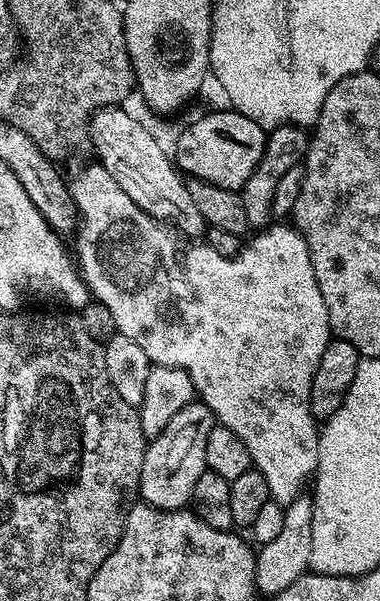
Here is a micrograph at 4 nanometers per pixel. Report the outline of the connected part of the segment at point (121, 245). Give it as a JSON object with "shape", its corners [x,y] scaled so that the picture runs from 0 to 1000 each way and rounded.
{"shape":[[[242,270],[221,286],[208,286],[182,300],[182,311],[187,316],[187,336],[197,343],[203,354],[203,384],[195,388],[192,398],[197,398],[197,413],[192,406],[192,419],[203,428],[203,444],[218,461],[218,468],[229,471],[229,484],[242,494],[250,493],[261,498],[261,506],[274,512],[276,517],[292,524],[292,532],[303,537],[300,551],[316,559],[342,562],[347,569],[361,569],[361,576],[371,576],[371,582],[382,582],[382,589],[397,596],[400,606],[421,606],[424,609],[455,609],[458,612],[474,612],[487,616],[497,622],[497,629],[508,636],[521,664],[539,676],[550,676],[550,682],[566,691],[568,700],[584,710],[613,715],[613,722],[624,722],[624,729],[634,729],[634,735],[645,735],[645,742],[655,749],[661,757],[661,770],[679,785],[692,790],[697,802],[708,802],[708,822],[713,830],[729,834],[732,839],[747,842],[768,839],[782,827],[800,824],[805,809],[811,810],[813,800],[826,794],[829,777],[839,767],[839,722],[842,714],[834,710],[834,702],[824,696],[818,687],[818,677],[813,676],[813,656],[818,654],[818,644],[824,642],[824,622],[834,616],[834,602],[845,602],[845,589],[855,589],[855,576],[874,566],[871,544],[866,542],[866,522],[861,521],[861,511],[855,509],[855,496],[845,496],[845,476],[834,476],[834,456],[824,456],[824,436],[813,429],[813,409],[803,403],[803,396],[787,388],[787,384],[755,369],[724,369],[711,376],[689,381],[661,401],[650,399],[637,408],[629,421],[613,428],[584,428],[571,423],[571,418],[553,413],[542,403],[513,403],[505,413],[492,413],[479,419],[471,414],[474,394],[466,391],[463,381],[453,374],[403,363],[392,356],[382,356],[382,349],[371,349],[371,343],[361,343],[361,336],[350,336],[350,329],[339,329],[339,323],[329,323],[329,316],[318,316],[318,309],[308,309],[308,303],[297,303],[297,296],[271,280],[268,273],[258,270]]]}

